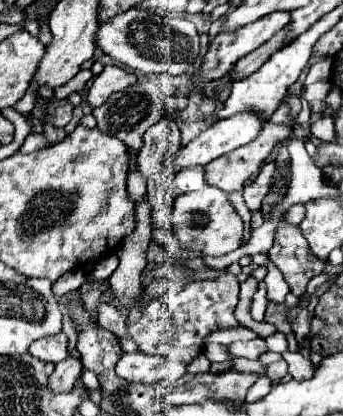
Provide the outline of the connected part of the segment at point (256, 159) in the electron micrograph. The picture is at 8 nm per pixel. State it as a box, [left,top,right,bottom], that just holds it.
[206,122,290,192]

